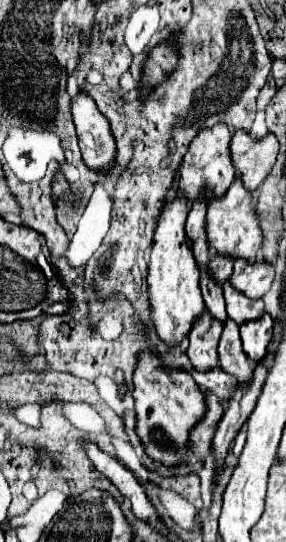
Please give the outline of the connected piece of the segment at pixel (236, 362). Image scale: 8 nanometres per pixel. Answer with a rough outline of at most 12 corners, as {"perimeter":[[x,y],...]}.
{"perimeter":[[224,324],[220,368],[250,382],[254,364],[242,350],[238,326]]}

